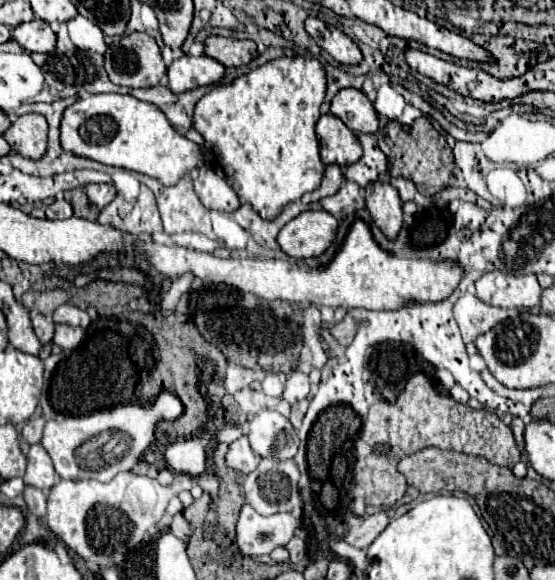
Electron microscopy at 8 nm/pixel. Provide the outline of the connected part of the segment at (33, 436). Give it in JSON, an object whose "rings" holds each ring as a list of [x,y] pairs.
{"rings":[[[34,417],[34,419],[30,419],[30,421],[24,425],[24,429],[22,429],[22,437],[24,437],[30,445],[40,443],[44,425],[46,425],[46,419],[44,419],[44,417]]]}

